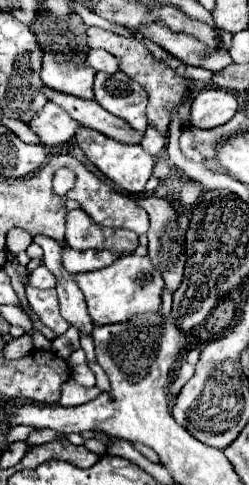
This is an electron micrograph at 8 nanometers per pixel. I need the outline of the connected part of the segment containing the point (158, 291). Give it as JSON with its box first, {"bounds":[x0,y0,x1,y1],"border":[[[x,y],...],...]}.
{"bounds":[74,256,164,324],"border":[[[124,256],[102,270],[76,274],[74,280],[84,292],[84,298],[88,302],[88,314],[94,324],[118,324],[130,320],[132,316],[160,310],[164,280],[150,264],[148,256]]]}

